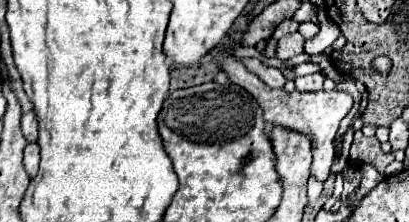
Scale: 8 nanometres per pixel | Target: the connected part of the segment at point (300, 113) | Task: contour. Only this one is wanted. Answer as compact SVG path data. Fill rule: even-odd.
M226 57L218 63L220 71L224 71L228 75L228 79L234 85L240 85L242 89L246 89L262 107L264 111L264 119L272 125L284 125L288 129L296 129L300 133L310 135L312 139L312 173L316 175L318 181L326 181L330 175L330 167L334 163L334 135L340 127L340 121L348 115L348 111L354 105L354 99L350 93L344 91L314 91L314 93L300 93L300 91L284 91L284 89L270 89L266 83L262 83L254 73L250 73L240 59L236 57Z

